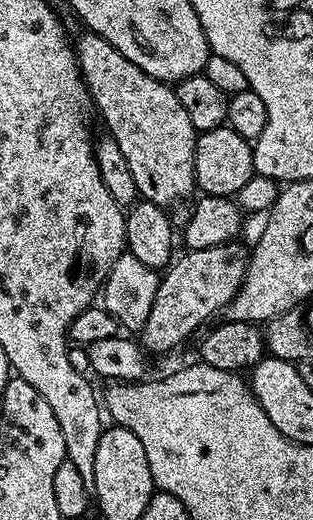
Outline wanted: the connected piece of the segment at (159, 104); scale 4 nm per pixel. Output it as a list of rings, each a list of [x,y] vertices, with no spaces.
[[[82,31],[81,37],[76,37],[75,47],[77,49],[77,64],[81,68],[81,77],[85,80],[85,85],[89,91],[89,98],[94,109],[101,111],[101,120],[105,123],[104,131],[108,135],[115,138],[115,142],[119,142],[119,150],[123,150],[123,158],[127,158],[127,166],[131,166],[131,178],[135,178],[135,186],[137,187],[137,195],[142,200],[149,200],[152,204],[162,206],[170,206],[176,200],[181,200],[184,196],[189,196],[195,192],[197,188],[197,179],[195,178],[195,146],[197,145],[198,132],[195,126],[191,126],[191,118],[187,118],[187,110],[183,110],[183,106],[179,102],[176,91],[166,81],[151,78],[151,74],[147,74],[143,70],[139,70],[139,66],[135,66],[135,62],[127,62],[127,58],[123,58],[123,54],[119,54],[119,50],[115,50],[115,46],[111,46],[102,36],[97,36],[94,32]]]

